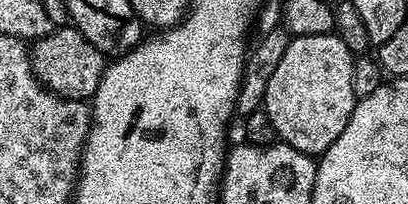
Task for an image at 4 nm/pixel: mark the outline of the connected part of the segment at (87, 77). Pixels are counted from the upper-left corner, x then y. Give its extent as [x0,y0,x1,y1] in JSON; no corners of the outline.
[31,25,107,101]

